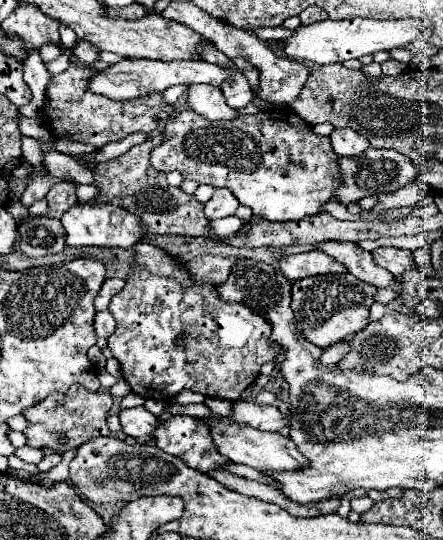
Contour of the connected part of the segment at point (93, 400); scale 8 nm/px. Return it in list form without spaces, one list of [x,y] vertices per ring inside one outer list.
[[[78,384],[72,385],[65,393],[55,392],[45,400],[37,402],[35,406],[23,410],[23,416],[27,420],[27,428],[23,432],[27,438],[27,446],[51,450],[55,454],[65,454],[67,450],[81,446],[91,438],[110,436],[124,440],[126,435],[123,431],[111,432],[105,424],[107,412],[112,405],[113,398],[110,393],[91,392]]]

